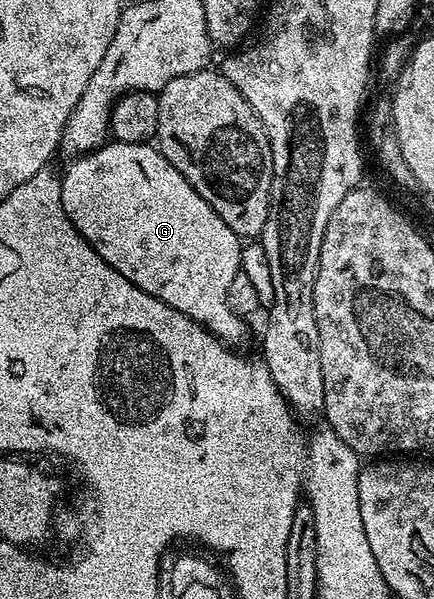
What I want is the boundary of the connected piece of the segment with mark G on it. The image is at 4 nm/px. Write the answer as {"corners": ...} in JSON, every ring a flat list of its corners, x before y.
{"corners":[[109,140,98,150,74,157,70,162,73,163,66,168,65,174,60,175,63,212,67,212,71,224,84,236,87,244,91,244,91,248,95,248,95,252,99,252,99,256,103,256,103,260,107,260,107,264,111,264,111,268,115,268,115,272,119,272,119,276,127,276,127,280,131,280,131,284,135,284,135,288,143,288,143,292,155,296,155,300,163,300,163,304,175,308,175,312,183,312,183,316,195,320,230,347,240,347,240,342,245,338,247,322,244,317,233,312,231,304,228,303,228,289,231,288,231,282,235,279,236,274,241,272,243,242,235,232,231,232,231,228,227,228,227,224,223,224,223,220,219,220,215,208,211,208,211,204,207,204,207,200,203,200,203,196,199,196,199,192,195,192,195,188,191,188,189,181,161,155,161,151,153,144]]}

